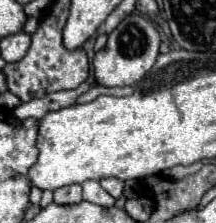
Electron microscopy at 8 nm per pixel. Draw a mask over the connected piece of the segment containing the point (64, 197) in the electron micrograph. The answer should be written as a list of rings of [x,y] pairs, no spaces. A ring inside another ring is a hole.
[[[71,184],[71,186],[63,186],[59,190],[53,192],[53,202],[59,206],[71,206],[71,204],[79,204],[81,202],[81,186],[79,184]]]

